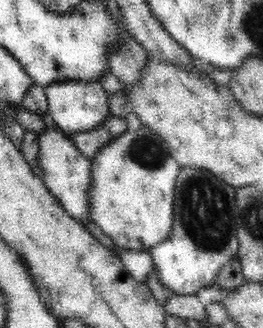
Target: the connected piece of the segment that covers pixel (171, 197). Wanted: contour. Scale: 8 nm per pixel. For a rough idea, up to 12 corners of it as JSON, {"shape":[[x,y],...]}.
{"shape":[[131,125],[90,160],[92,224],[133,252],[168,240],[180,164]]}

